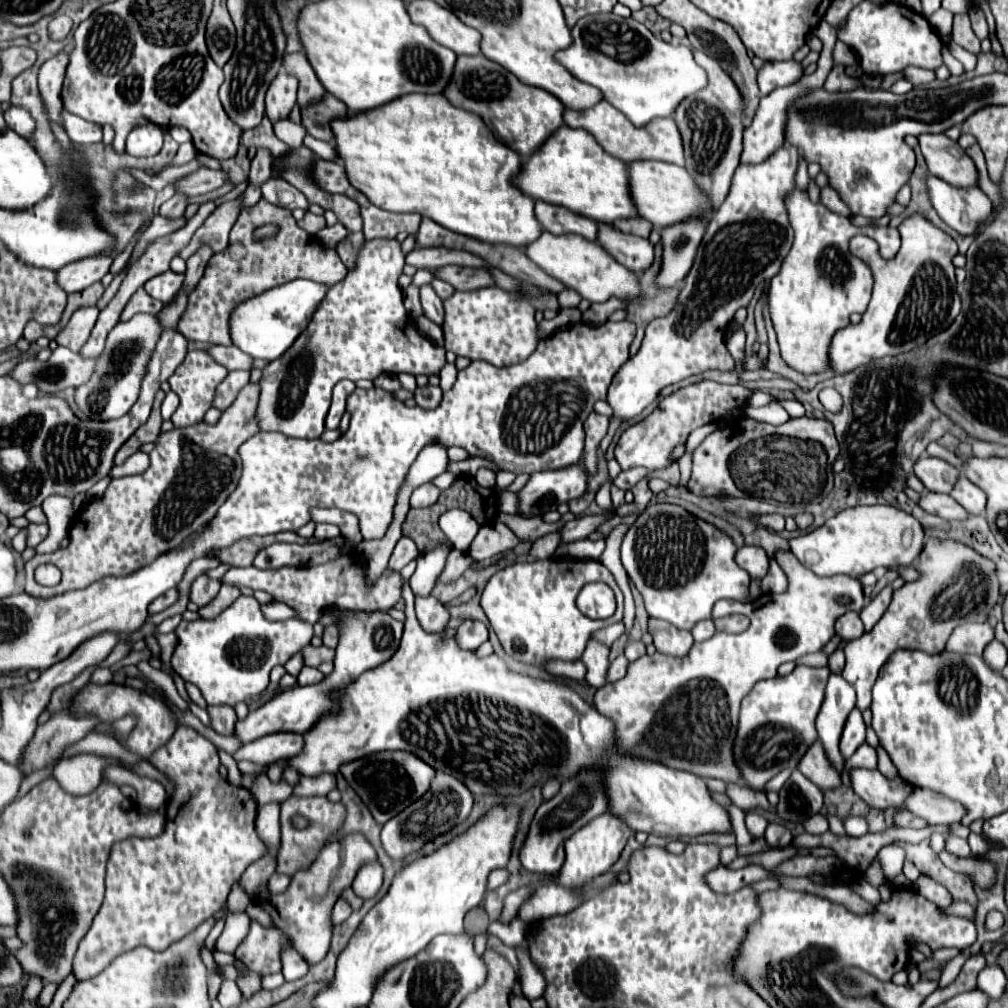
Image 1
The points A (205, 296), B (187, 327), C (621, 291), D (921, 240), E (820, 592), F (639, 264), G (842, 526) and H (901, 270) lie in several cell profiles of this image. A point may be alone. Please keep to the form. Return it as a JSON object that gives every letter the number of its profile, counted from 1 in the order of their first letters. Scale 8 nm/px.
{"A":1,"B":1,"C":2,"D":3,"E":4,"F":5,"G":6,"H":3}

